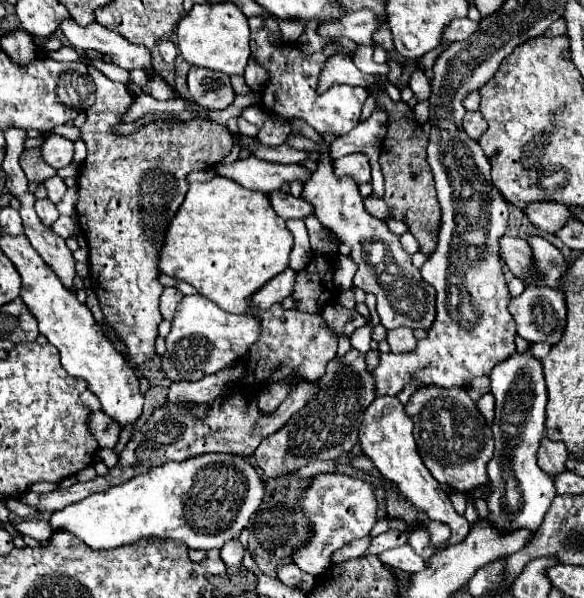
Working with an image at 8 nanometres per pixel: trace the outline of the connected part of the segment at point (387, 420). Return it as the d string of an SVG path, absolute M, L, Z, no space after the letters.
M376 397L370 407L364 411L364 417L362 417L362 423L358 427L358 439L360 439L360 445L364 449L364 453L374 461L376 469L392 483L396 483L398 491L402 493L404 499L412 501L418 509L422 509L432 521L440 521L440 523L448 523L450 529L452 529L452 537L446 545L442 547L432 547L428 541L430 541L430 535L422 529L422 527L414 527L410 531L410 537L408 537L408 543L412 545L412 549L422 555L426 559L426 563L430 561L432 555L440 553L444 547L452 545L452 543L458 543L462 541L468 531L470 531L470 523L458 515L446 495L446 491L442 489L442 485L438 485L438 481L434 481L434 477L430 477L430 471L426 469L426 465L422 463L420 455L418 455L418 449L416 449L416 441L412 437L412 419L406 415L404 411L404 405L398 401L398 397Z

